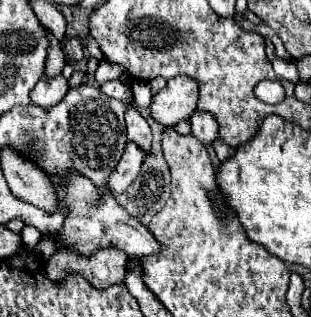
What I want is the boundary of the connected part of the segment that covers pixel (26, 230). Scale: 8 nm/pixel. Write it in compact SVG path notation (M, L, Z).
M25 225L22 228L22 232L20 232L20 236L22 236L22 242L24 242L24 246L26 248L30 248L30 250L34 250L34 246L36 246L36 242L40 240L40 232L34 228L34 226Z

